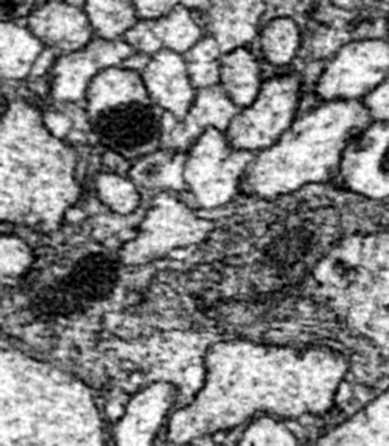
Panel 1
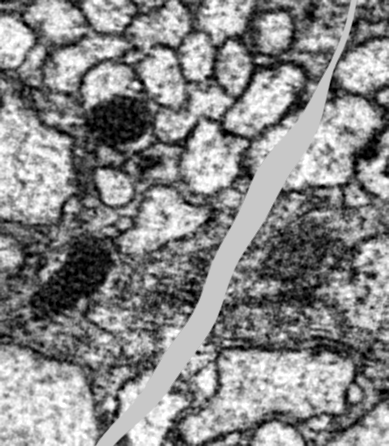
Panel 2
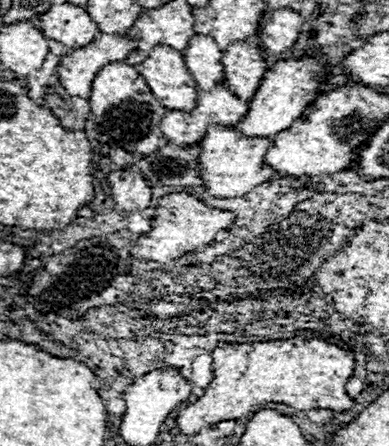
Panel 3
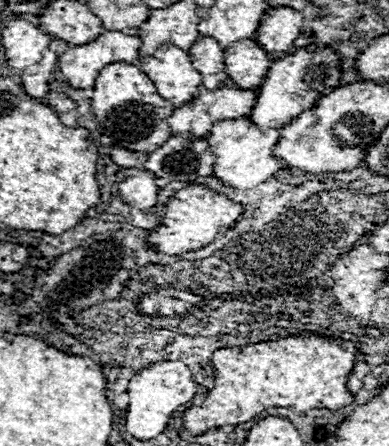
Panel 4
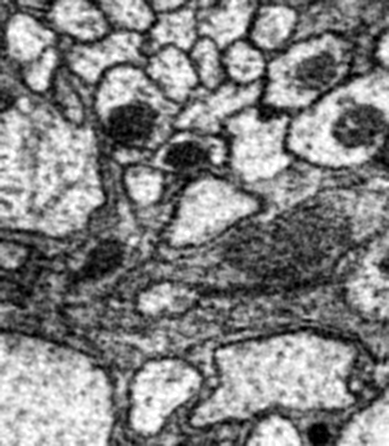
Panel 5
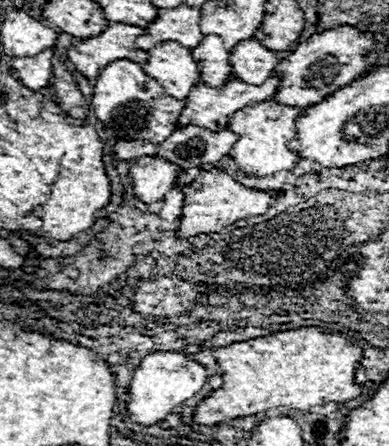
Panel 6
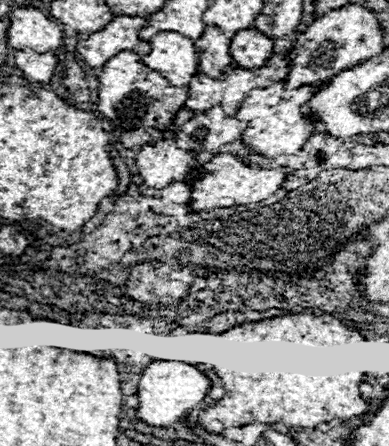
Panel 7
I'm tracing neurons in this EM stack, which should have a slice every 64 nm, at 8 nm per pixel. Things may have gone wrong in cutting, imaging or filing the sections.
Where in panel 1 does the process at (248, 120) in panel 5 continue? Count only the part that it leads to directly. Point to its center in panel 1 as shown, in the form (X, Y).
(214, 170)

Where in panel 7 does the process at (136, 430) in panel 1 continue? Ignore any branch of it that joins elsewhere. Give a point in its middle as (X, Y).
(170, 387)

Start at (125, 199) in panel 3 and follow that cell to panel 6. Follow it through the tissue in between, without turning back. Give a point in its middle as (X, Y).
(153, 179)

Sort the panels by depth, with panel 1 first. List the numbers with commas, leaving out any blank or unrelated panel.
1, 2, 3, 4, 5, 6, 7

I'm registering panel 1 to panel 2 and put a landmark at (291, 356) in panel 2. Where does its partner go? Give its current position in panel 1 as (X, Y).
(283, 352)

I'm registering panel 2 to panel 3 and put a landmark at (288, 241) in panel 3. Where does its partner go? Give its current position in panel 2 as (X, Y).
(297, 247)

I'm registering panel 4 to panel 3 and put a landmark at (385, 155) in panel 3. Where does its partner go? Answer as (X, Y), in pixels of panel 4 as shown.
(383, 159)

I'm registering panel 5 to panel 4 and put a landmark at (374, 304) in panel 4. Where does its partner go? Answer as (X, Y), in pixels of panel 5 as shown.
(377, 302)

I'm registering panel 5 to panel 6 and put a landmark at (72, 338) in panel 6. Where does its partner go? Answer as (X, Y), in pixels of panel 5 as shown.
(75, 340)

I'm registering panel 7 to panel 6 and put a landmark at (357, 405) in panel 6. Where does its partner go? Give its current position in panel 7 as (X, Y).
(359, 424)

